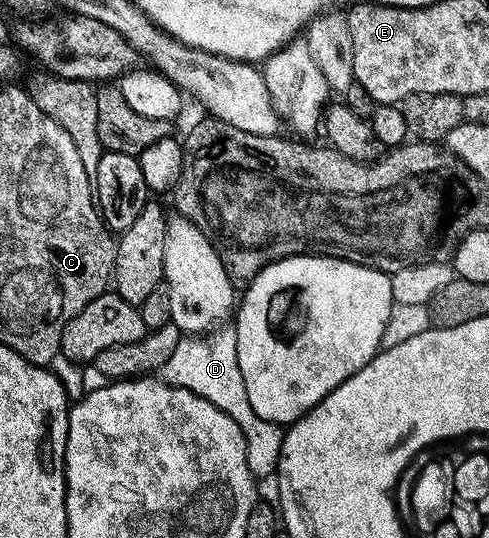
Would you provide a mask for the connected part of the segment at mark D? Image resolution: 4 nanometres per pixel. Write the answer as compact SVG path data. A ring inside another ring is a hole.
M221 325L207 332L203 337L180 338L174 353L170 353L170 357L164 362L162 379L172 387L192 391L198 397L210 401L218 410L225 411L240 426L246 441L248 470L253 476L271 476L275 472L276 463L280 460L282 431L277 424L258 417L258 413L250 409L250 401L246 397L246 389L238 369L235 326Z

